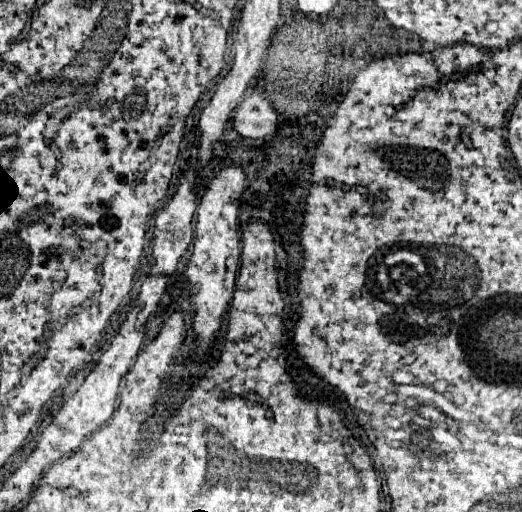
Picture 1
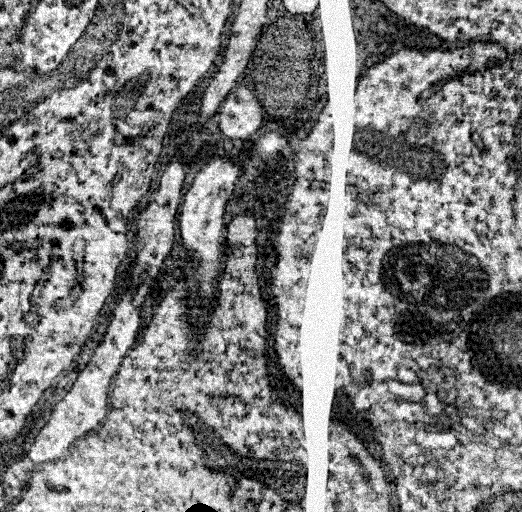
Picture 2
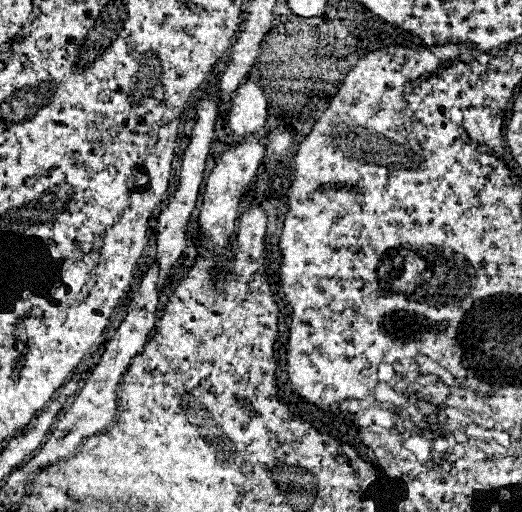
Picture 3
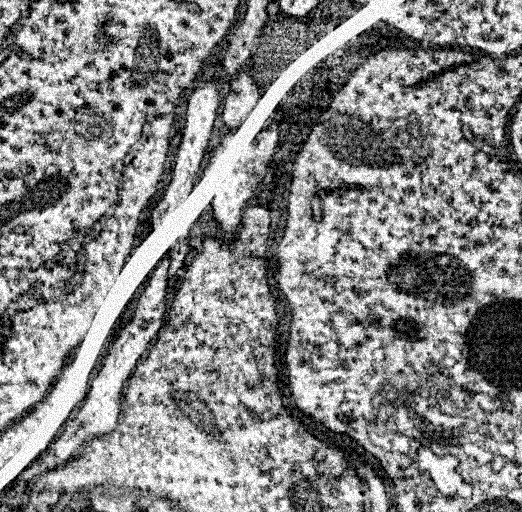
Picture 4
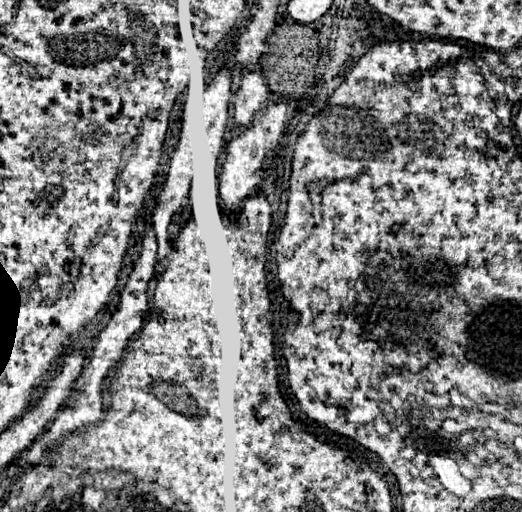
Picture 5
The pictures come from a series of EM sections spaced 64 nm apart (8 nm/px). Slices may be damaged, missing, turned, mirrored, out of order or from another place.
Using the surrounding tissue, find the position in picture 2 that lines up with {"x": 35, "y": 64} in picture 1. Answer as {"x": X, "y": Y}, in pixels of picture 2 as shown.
{"x": 30, "y": 64}

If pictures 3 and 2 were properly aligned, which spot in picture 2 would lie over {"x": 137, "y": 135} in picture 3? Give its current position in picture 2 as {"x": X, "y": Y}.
{"x": 122, "y": 135}

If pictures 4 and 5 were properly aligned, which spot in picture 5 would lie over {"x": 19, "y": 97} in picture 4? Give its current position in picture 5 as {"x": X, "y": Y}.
{"x": 11, "y": 102}

